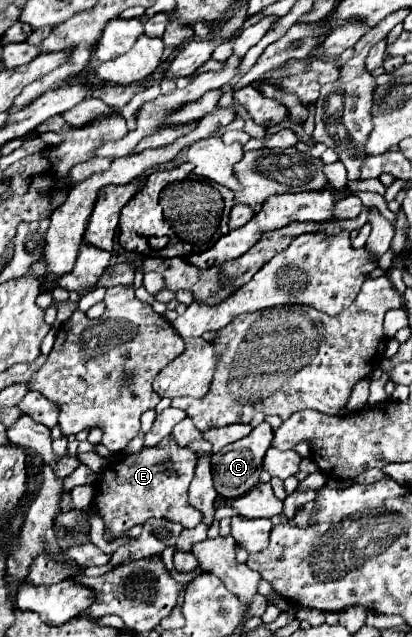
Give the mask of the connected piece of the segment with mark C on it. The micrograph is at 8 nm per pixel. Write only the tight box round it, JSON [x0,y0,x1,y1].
[212,422,274,498]

